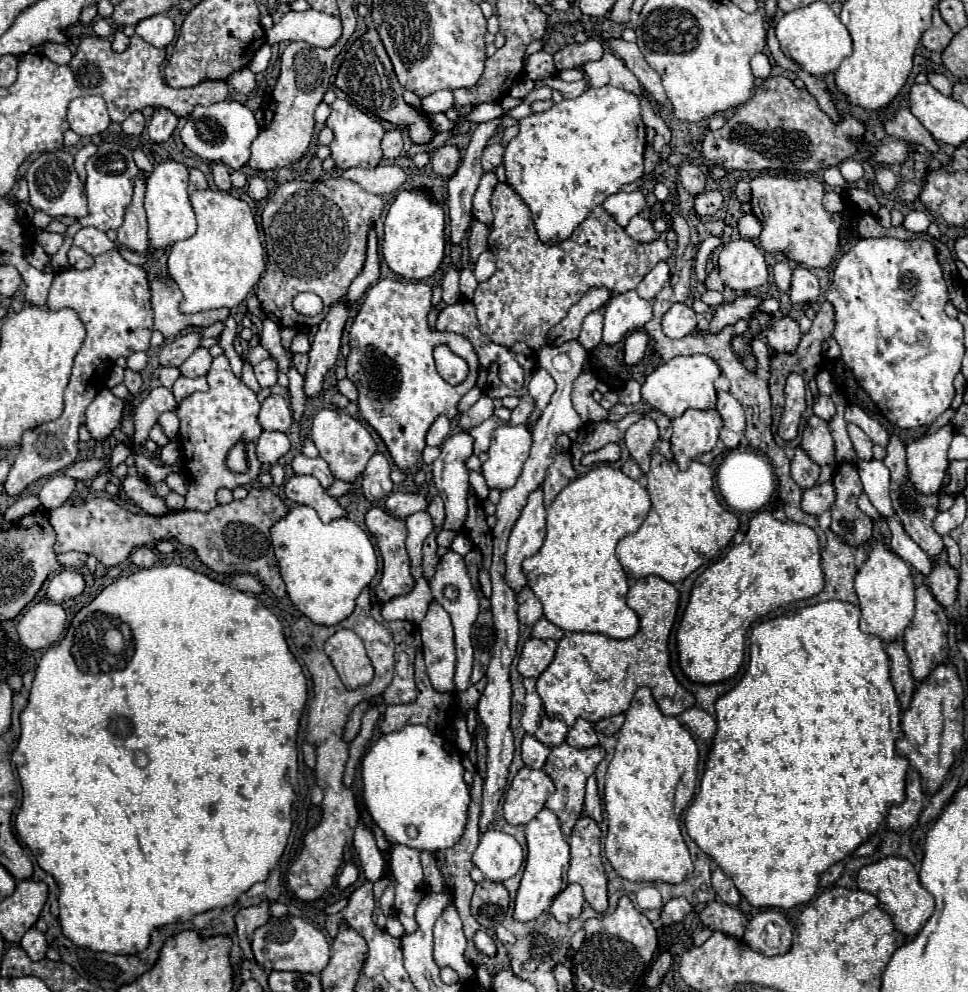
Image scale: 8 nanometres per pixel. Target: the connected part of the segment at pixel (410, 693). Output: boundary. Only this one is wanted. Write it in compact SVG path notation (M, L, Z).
M411 674L405 678L395 676L389 688L383 692L385 704L407 704L407 702L413 702L415 696L417 696L417 688Z

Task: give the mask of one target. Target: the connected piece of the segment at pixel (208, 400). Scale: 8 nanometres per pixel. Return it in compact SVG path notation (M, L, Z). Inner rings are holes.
M225 354L213 358L211 370L207 372L207 382L209 382L207 392L195 392L175 408L175 414L181 420L179 444L183 448L183 458L191 460L187 462L191 482L189 482L189 492L185 496L185 508L199 510L199 512L209 512L217 506L215 492L219 488L235 490L237 486L245 486L253 482L261 472L261 462L255 456L255 444L259 440L259 434L263 432L263 428L257 422L257 414L261 406L257 394L251 388L247 388L241 378L233 374ZM237 442L247 444L245 446L247 470L243 474L233 474L225 464L229 450Z

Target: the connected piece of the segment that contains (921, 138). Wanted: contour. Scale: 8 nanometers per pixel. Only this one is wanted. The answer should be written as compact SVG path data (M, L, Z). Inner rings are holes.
M901 108L897 110L897 114L889 120L885 120L885 132L893 138L901 138L905 142L915 142L915 144L923 144L927 146L927 150L935 152L939 150L939 146L935 144L933 136L923 128L923 124L909 112L909 108Z

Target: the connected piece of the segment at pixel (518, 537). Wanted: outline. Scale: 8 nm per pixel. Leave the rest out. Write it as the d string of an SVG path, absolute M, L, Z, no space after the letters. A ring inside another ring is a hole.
M541 488L531 492L527 498L527 506L521 510L519 520L515 522L507 552L505 552L505 584L519 594L521 588L527 584L525 574L521 572L521 562L527 556L533 556L539 552L545 540L545 506L543 506L543 492Z

